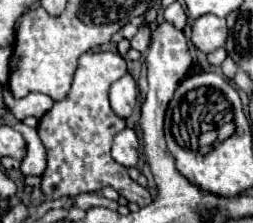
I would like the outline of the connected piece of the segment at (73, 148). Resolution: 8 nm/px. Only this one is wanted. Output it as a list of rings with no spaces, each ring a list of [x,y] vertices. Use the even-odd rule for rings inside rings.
[[[113,51],[85,53],[79,59],[79,67],[73,79],[73,87],[65,99],[57,101],[37,127],[39,137],[47,149],[47,169],[43,173],[41,191],[47,199],[75,197],[81,193],[93,193],[103,187],[113,187],[127,201],[135,201],[139,207],[151,205],[149,189],[137,185],[125,167],[113,161],[111,143],[113,137],[125,129],[125,119],[117,119],[109,107],[109,87],[113,81],[127,73],[125,59]]]

